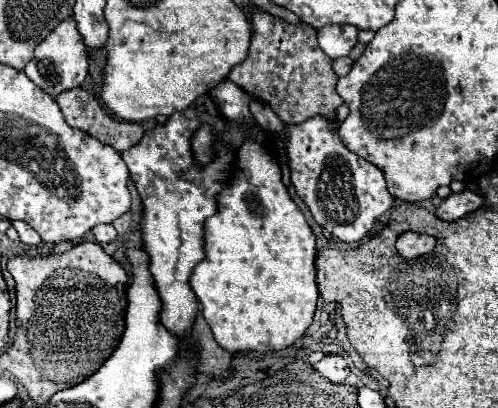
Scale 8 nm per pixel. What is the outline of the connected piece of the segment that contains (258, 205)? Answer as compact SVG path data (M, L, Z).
M244 142L238 150L238 170L228 188L218 194L220 212L206 220L206 258L194 268L190 284L202 304L202 316L212 328L216 342L234 356L248 352L280 352L304 336L312 324L318 286L316 286L316 236L304 214L298 210L282 184L282 174L274 156L258 142Z

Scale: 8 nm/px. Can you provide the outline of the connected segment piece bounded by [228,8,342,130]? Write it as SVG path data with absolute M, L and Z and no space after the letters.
M252 8L254 38L248 58L230 72L230 80L244 88L248 94L264 100L284 126L302 124L312 116L324 116L330 128L336 130L336 108L342 104L336 92L338 76L332 70L332 60L320 50L316 30L308 24L294 26L280 18L270 16L260 8Z

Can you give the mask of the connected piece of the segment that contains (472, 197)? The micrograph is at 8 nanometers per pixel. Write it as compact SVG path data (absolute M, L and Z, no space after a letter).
M464 190L460 194L450 194L446 200L442 200L442 204L436 208L436 216L440 220L452 222L458 220L470 212L474 212L478 206L482 206L482 196L472 192L472 190Z

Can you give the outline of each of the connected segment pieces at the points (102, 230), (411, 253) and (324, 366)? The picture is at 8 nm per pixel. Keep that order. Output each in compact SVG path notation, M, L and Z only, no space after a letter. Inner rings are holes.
M102 224L102 226L96 226L92 230L94 238L100 242L100 244L108 244L108 242L114 242L116 240L116 228L112 224Z
M404 232L398 238L398 252L402 258L418 258L426 252L432 252L434 246L436 246L436 238L418 232Z
M336 354L324 356L318 364L314 364L314 368L324 378L328 378L332 384L342 384L348 378L348 374L350 374L350 368L348 368L346 360L342 356L336 356Z

